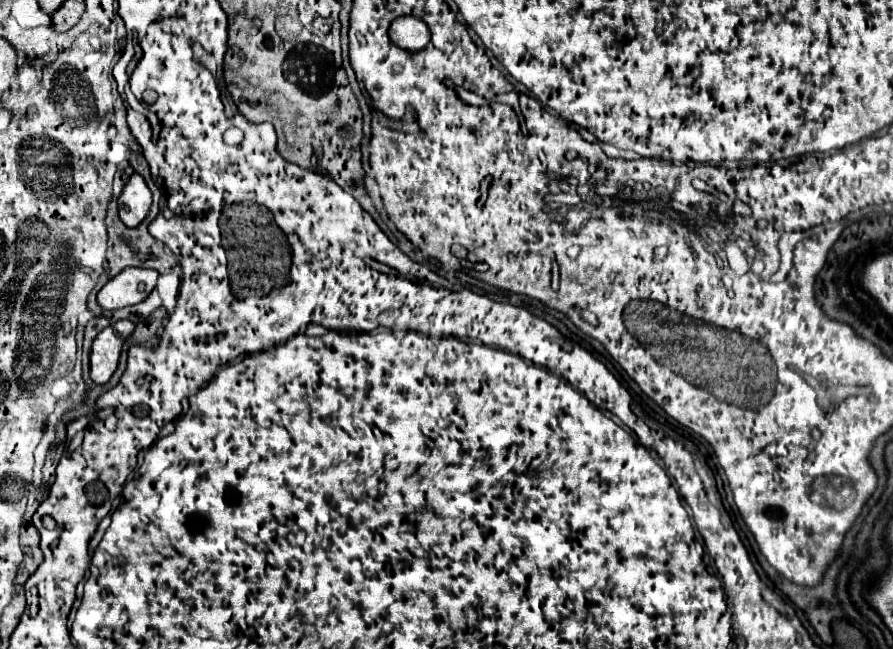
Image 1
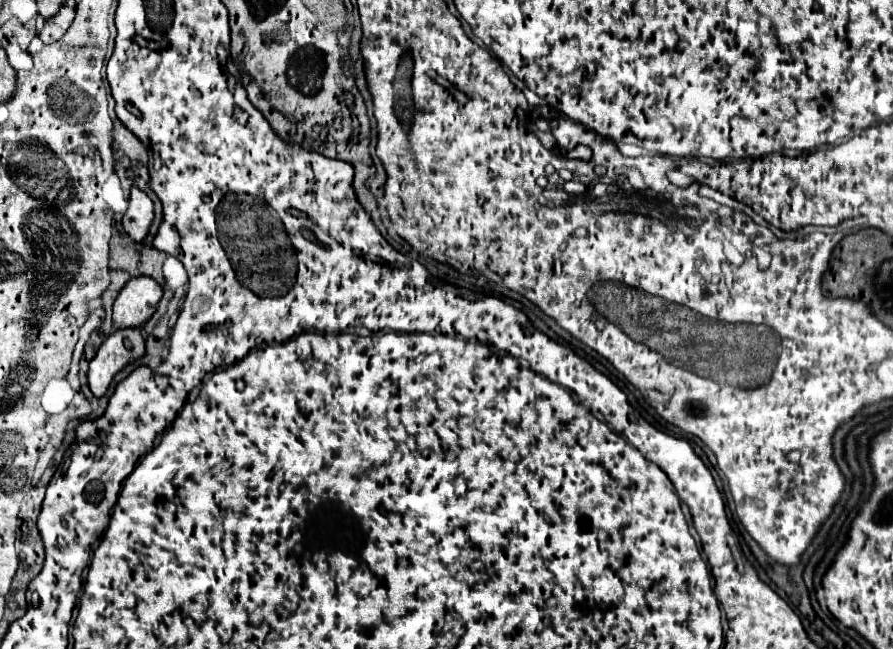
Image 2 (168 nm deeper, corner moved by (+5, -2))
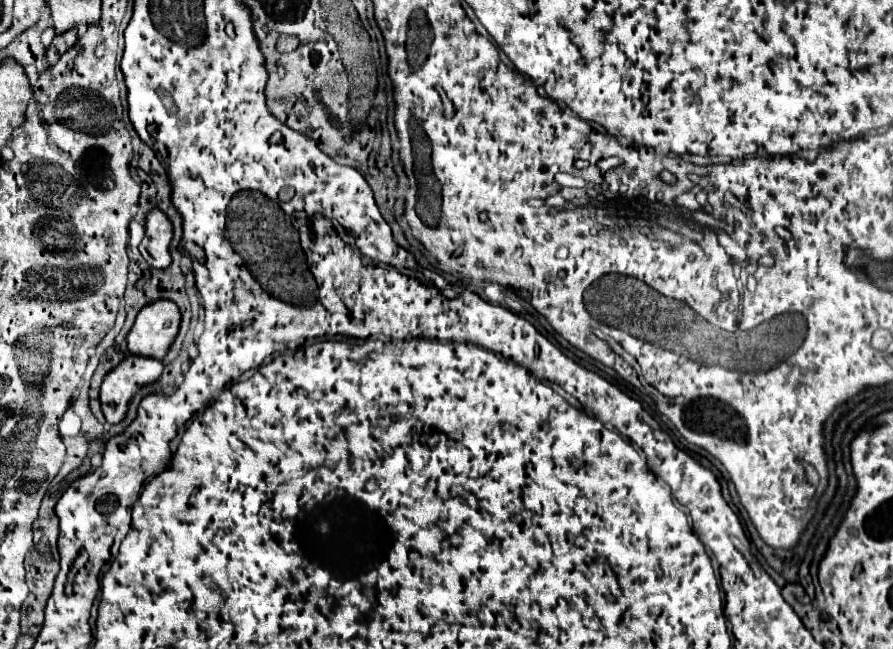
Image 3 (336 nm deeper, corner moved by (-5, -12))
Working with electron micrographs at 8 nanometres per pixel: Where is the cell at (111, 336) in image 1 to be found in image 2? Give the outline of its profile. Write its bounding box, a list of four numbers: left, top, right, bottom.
[89,328,145,398]

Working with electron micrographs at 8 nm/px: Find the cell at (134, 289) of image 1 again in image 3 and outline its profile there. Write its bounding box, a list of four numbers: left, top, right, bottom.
[127,300,181,360]

